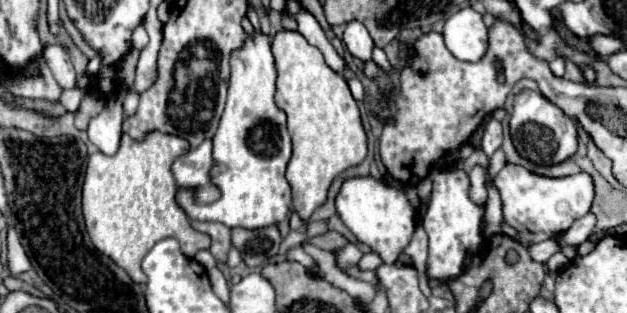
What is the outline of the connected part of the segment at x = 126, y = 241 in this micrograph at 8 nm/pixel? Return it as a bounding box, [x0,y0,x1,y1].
[83,130,211,284]

